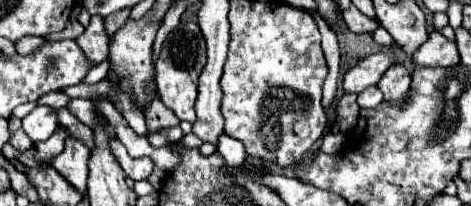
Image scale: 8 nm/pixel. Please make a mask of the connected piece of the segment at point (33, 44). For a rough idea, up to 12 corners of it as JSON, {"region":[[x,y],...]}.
{"region":[[26,36],[16,42],[18,54],[32,54],[48,40]]}

